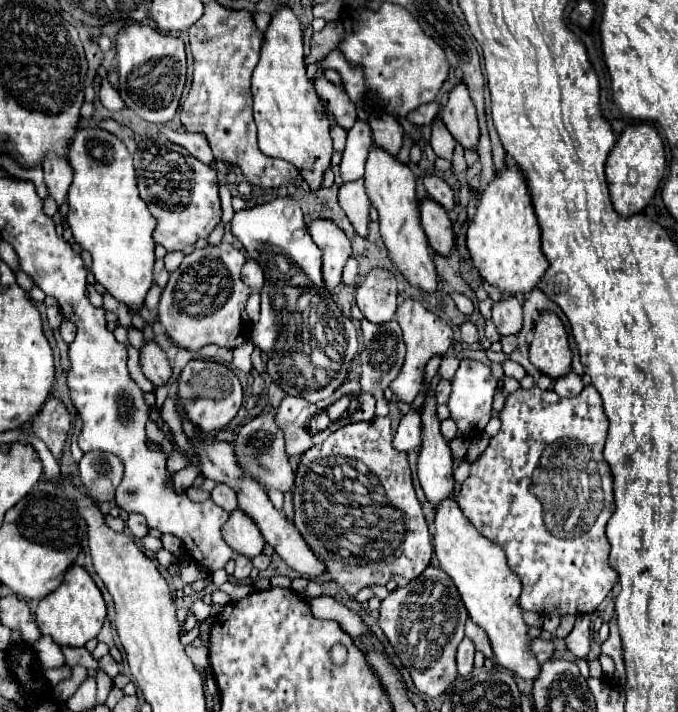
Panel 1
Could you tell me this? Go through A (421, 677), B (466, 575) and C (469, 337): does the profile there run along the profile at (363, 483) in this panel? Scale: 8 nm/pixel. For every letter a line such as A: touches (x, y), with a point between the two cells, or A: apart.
A: touches (414, 578)
B: touches (432, 545)
C: apart

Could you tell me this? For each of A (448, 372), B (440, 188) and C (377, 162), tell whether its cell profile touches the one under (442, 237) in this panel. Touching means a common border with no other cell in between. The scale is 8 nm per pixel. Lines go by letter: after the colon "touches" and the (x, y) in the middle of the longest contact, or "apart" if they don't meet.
A: apart
B: touches (440, 204)
C: touches (422, 229)

